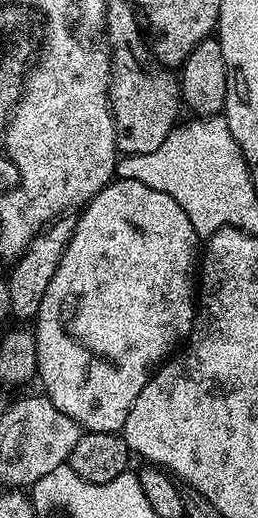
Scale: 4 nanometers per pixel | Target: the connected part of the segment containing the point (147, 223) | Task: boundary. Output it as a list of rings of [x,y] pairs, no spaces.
[[[115,177],[110,181],[103,190],[98,193],[91,202],[87,202],[81,211],[82,216],[77,217],[74,224],[74,231],[66,245],[64,256],[60,260],[60,264],[56,268],[56,274],[52,276],[52,284],[48,284],[48,292],[44,292],[44,300],[40,300],[40,308],[38,316],[33,323],[32,329],[36,336],[36,352],[38,353],[38,373],[37,377],[42,378],[42,386],[47,395],[52,396],[52,401],[56,404],[56,408],[60,408],[60,412],[64,412],[64,416],[68,416],[73,422],[77,422],[86,432],[108,432],[109,434],[117,434],[121,431],[124,420],[128,420],[128,412],[132,412],[132,404],[136,404],[136,396],[140,396],[140,392],[144,388],[144,384],[149,380],[152,371],[163,360],[169,359],[175,353],[178,341],[189,339],[190,332],[194,328],[194,315],[196,313],[196,267],[200,262],[200,235],[192,228],[192,220],[188,220],[188,212],[184,212],[184,208],[180,208],[180,204],[176,204],[176,200],[172,200],[172,196],[167,196],[165,192],[156,192],[156,188],[148,188],[148,184],[140,184],[140,180],[128,180],[127,178]]]

